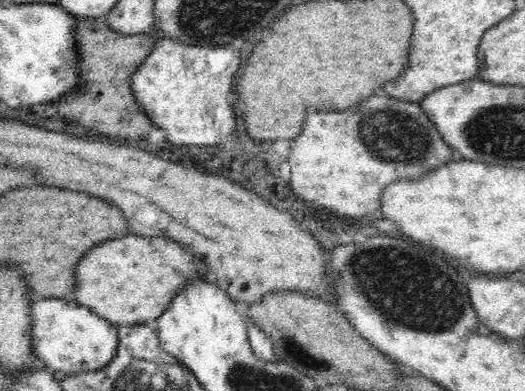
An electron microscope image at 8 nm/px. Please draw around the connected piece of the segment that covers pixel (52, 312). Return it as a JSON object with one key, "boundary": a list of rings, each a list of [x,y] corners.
{"boundary":[[[64,298],[32,299],[29,303],[29,333],[31,354],[41,361],[49,371],[64,371],[68,375],[89,372],[104,367],[118,349],[118,326],[114,326],[102,317],[98,317],[85,307],[80,307],[75,300]]]}

